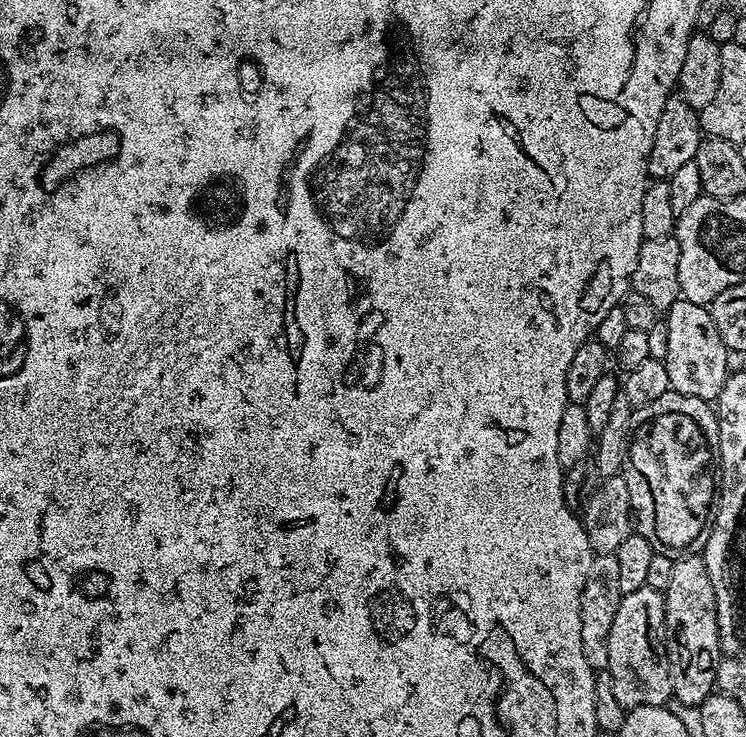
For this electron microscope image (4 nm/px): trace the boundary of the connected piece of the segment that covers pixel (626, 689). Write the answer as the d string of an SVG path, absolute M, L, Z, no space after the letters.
M650 587L639 588L633 592L623 593L618 602L618 614L614 614L614 622L610 625L608 639L608 666L610 682L614 686L614 695L626 710L638 706L665 707L672 699L670 686L670 670L664 659L664 594Z

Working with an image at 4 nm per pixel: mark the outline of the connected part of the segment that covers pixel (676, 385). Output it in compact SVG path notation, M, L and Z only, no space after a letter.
M681 298L667 308L666 316L668 329L664 365L666 374L670 374L671 391L709 402L715 401L730 375L730 353L718 334L718 326L714 326L711 311L703 304Z

